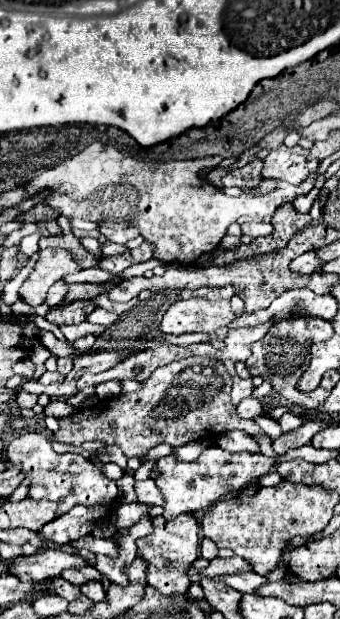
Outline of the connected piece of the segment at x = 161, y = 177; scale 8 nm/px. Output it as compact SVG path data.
M93 142L73 158L29 180L25 192L29 196L45 190L51 192L43 204L67 218L83 218L107 228L117 228L117 224L135 226L147 242L155 244L155 258L189 266L201 254L211 252L226 235L227 226L241 216L271 216L281 202L291 202L295 196L307 194L315 184L313 172L299 186L281 180L271 194L249 196L243 192L237 198L229 198L213 184L201 180L199 172L209 164L211 158L159 164L139 162L109 144Z

